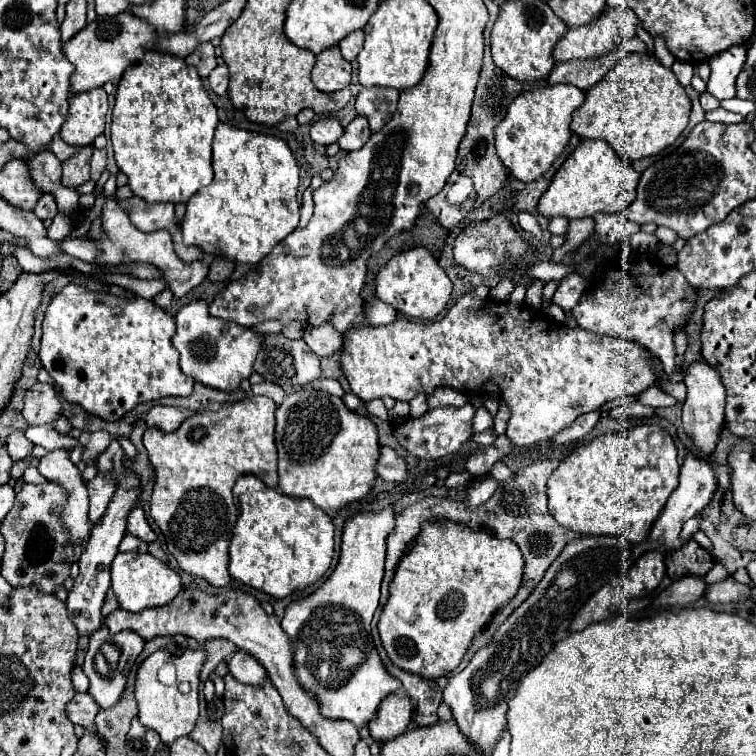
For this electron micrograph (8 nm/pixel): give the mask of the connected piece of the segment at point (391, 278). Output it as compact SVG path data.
M415 246L395 254L385 266L379 268L375 276L375 296L379 300L397 308L397 312L421 320L435 318L439 312L443 312L451 296L451 286L453 284L445 274L445 270L439 266L435 256L423 246Z

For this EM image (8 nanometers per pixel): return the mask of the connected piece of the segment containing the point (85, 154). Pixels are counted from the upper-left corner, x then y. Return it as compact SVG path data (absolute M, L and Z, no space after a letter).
M91 146L79 148L69 160L63 162L63 186L67 188L77 188L83 182L89 180L89 162L91 162Z

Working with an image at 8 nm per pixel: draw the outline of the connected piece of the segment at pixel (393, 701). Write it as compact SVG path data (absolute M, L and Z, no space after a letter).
M391 694L379 704L379 710L373 716L373 720L369 720L369 732L377 742L393 740L407 730L411 714L413 714L411 700Z

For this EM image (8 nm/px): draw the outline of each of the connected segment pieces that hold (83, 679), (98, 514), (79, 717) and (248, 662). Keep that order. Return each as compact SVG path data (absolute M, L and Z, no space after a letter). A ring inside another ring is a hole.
M81 666L73 668L73 688L75 688L75 692L87 692L87 688L89 688L89 680Z
M97 474L91 482L87 482L87 490L89 490L89 500L91 500L89 520L93 524L99 524L107 512L111 498L115 496L117 478L113 478L111 474Z
M75 694L75 698L67 704L67 716L73 724L81 724L83 728L91 728L95 716L99 712L97 702L89 694Z
M237 652L237 656L233 656L233 660L227 660L229 672L235 680L239 680L241 684L251 684L251 686L265 686L267 682L267 670L249 654L245 652Z

